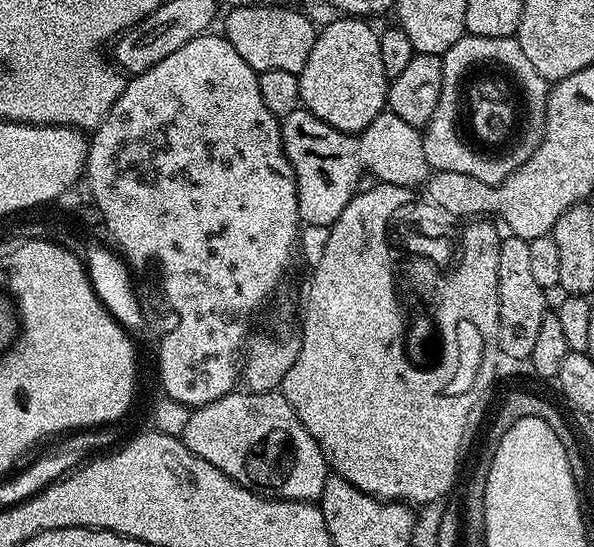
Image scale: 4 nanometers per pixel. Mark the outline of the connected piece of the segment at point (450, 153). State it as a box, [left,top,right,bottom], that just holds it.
[423,34,550,186]

